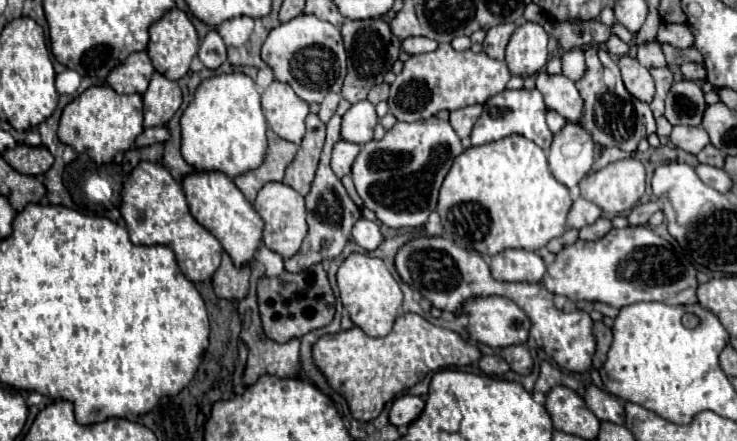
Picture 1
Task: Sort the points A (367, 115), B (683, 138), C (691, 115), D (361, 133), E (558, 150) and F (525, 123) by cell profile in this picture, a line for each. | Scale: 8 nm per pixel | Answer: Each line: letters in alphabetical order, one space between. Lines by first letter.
A D
B
C
E
F

